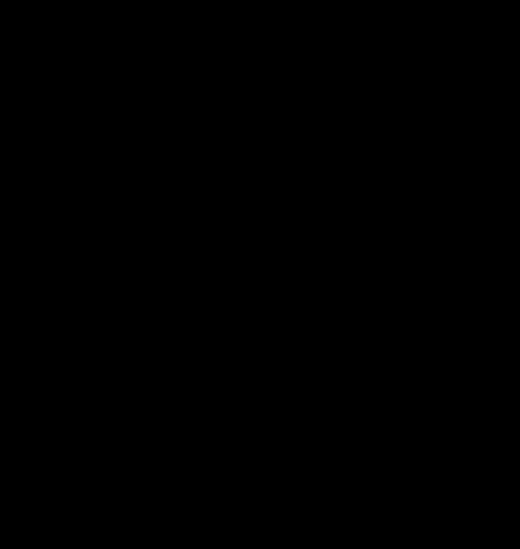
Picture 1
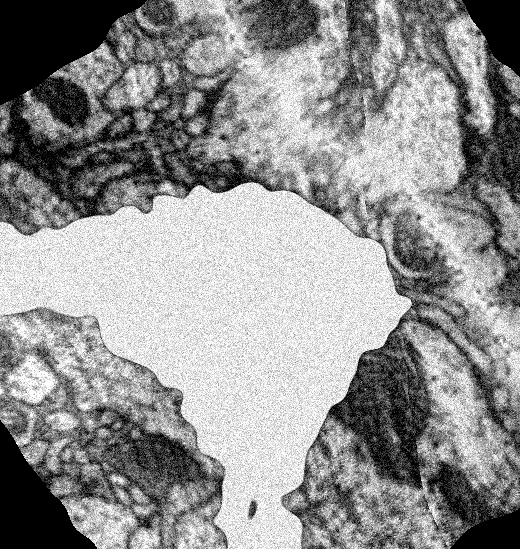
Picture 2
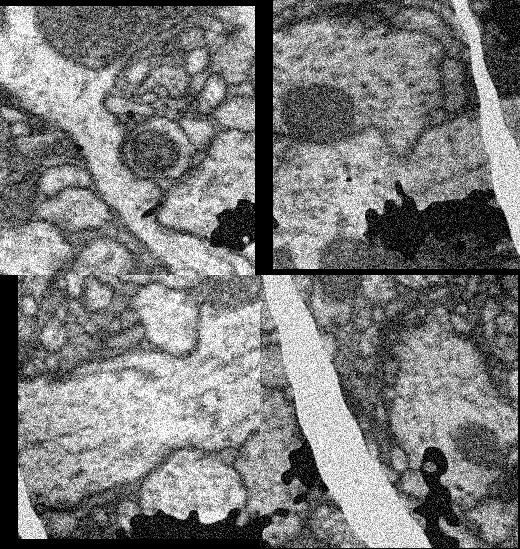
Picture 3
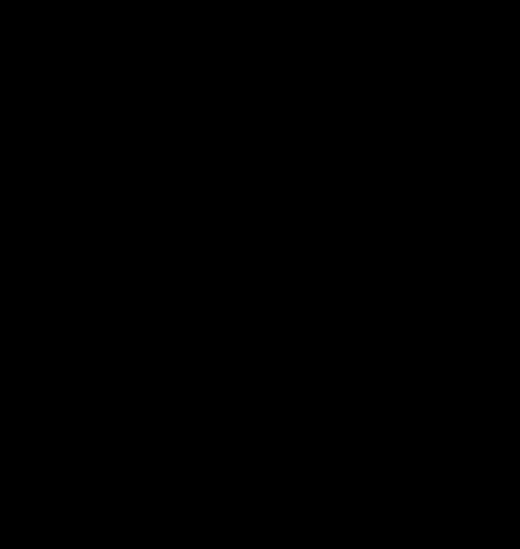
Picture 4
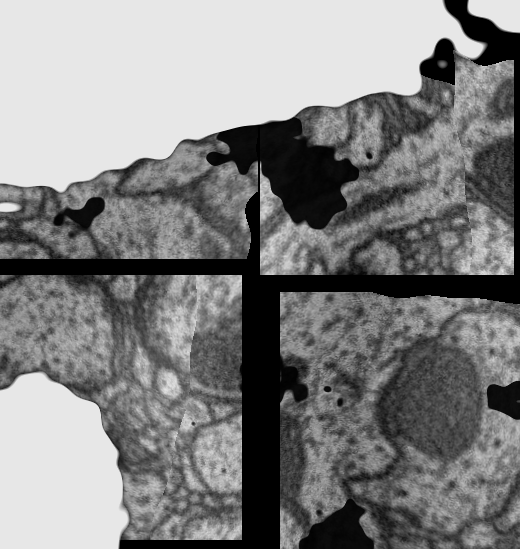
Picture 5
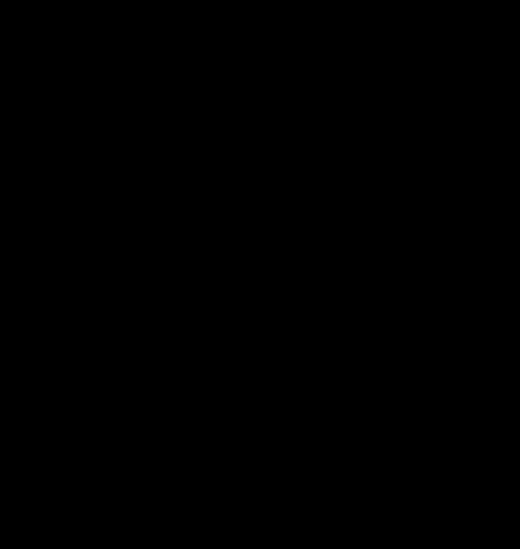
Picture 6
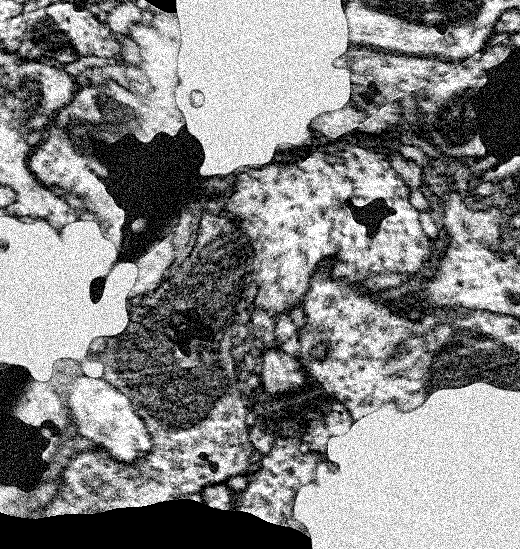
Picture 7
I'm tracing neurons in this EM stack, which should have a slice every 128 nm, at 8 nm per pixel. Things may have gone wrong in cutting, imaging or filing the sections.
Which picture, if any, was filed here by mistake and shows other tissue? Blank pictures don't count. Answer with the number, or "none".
none

